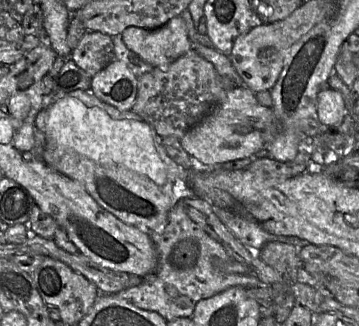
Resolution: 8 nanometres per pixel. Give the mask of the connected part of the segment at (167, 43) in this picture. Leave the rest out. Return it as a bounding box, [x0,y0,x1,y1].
[121,16,193,68]

